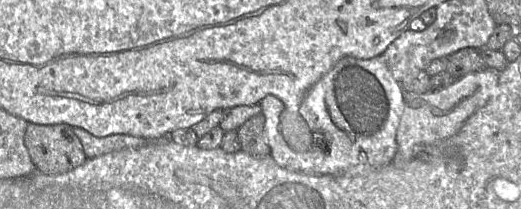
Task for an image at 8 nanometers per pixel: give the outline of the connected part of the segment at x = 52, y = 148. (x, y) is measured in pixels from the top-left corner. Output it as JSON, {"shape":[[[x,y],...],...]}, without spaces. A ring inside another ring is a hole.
{"shape":[[[28,123],[25,131],[25,145],[35,166],[34,173],[63,174],[77,168],[87,160],[80,140],[68,124]]]}

